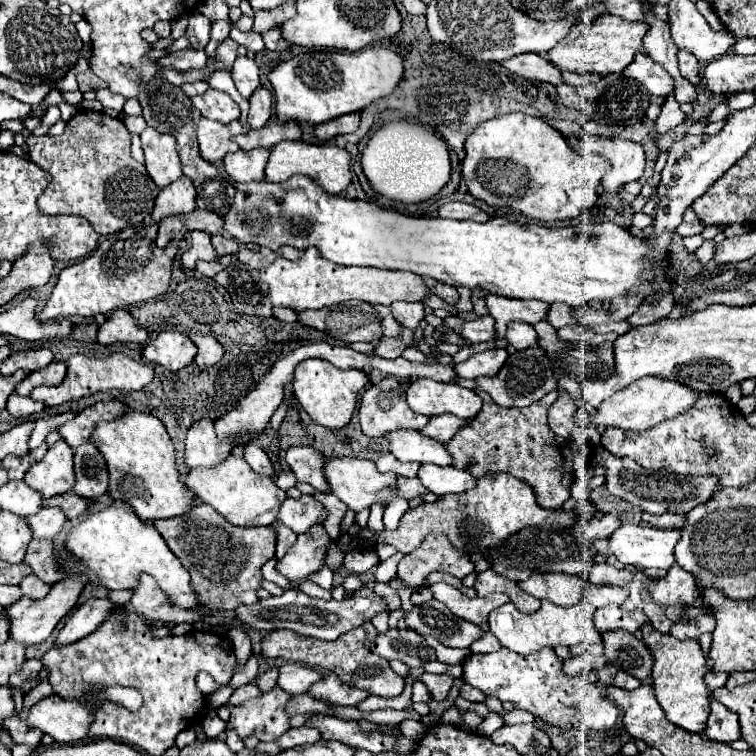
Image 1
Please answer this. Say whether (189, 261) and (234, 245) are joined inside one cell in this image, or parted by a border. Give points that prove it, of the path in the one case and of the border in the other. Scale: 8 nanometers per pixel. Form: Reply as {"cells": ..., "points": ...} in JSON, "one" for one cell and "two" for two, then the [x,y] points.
{"cells":"two","points":[[212,236],[211,241],[213,247],[217,250],[217,253],[220,256]]}

